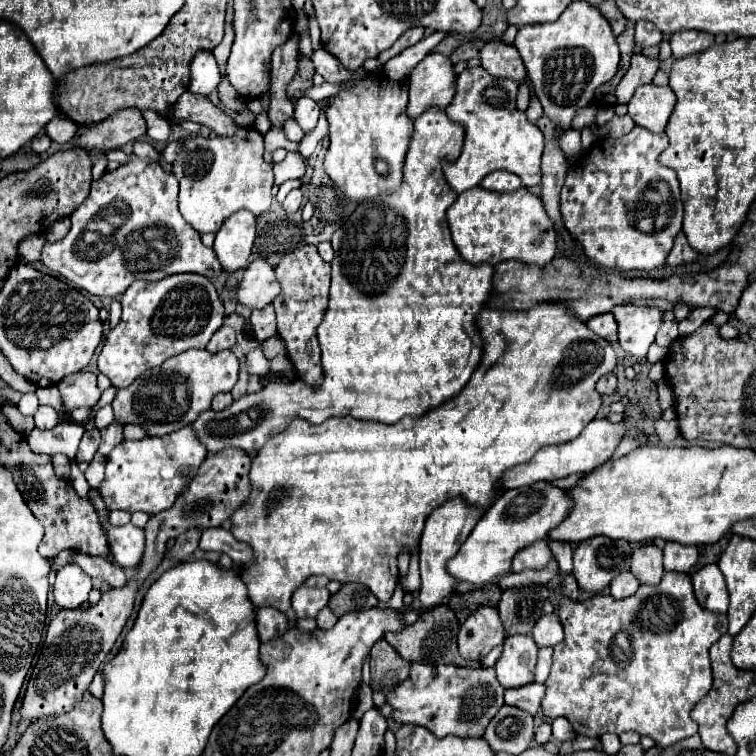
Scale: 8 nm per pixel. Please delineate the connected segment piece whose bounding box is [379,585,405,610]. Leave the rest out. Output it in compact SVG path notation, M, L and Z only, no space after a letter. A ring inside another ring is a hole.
M397 585L392 598L386 603L379 603L380 608L391 607L398 610L405 610L405 604L403 602L404 591Z

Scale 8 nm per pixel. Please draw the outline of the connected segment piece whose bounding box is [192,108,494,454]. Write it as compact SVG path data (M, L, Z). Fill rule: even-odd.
M428 108L422 116L418 116L418 120L414 120L414 132L412 132L412 140L406 152L406 160L404 160L404 168L402 168L402 184L398 188L398 192L392 194L382 194L378 200L364 200L356 206L356 210L350 214L350 218L346 220L344 226L340 226L334 234L332 234L332 246L334 246L334 260L332 260L332 286L330 286L330 296L328 296L328 306L326 306L326 314L322 324L318 326L318 340L320 340L320 348L322 348L322 368L324 368L324 376L322 376L322 384L320 386L310 386L302 380L294 380L294 382L270 382L268 386L264 386L260 392L252 392L252 394L244 394L242 398L234 400L234 404L230 404L230 408L224 408L220 412L214 410L206 410L202 414L198 414L198 420L194 420L192 430L196 432L198 440L202 440L202 444L206 444L208 452L222 452L224 448L242 448L244 452L252 454L254 450L262 448L264 442L268 442L274 434L282 432L294 418L302 418L308 420L310 424L320 424L332 416L352 416L352 418L360 418L360 420L378 420L378 422L386 422L386 424L394 424L398 420L402 420L404 416L422 416L426 410L440 406L442 402L454 398L464 384L468 382L468 378L472 376L474 368L480 364L482 358L482 340L476 328L476 314L484 308L484 302L492 290L492 266L490 264L470 264L466 260L462 260L460 252L456 250L452 236L450 236L450 228L446 222L446 210L450 208L450 204L454 204L454 200L458 198L458 194L450 188L450 184L446 184L446 178L442 176L442 162L444 160L456 160L458 152L462 150L462 140L464 140L464 128L462 124L454 124L446 112L442 108Z

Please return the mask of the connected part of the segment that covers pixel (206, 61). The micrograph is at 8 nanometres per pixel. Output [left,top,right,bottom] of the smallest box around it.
[190,52,220,96]

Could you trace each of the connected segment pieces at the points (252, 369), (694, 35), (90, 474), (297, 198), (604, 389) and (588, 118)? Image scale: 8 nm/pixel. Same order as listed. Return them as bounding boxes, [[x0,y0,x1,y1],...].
[[246,348,270,376],[670,30,714,58],[84,452,106,488],[284,190,302,214],[596,372,616,394],[572,106,596,130]]

